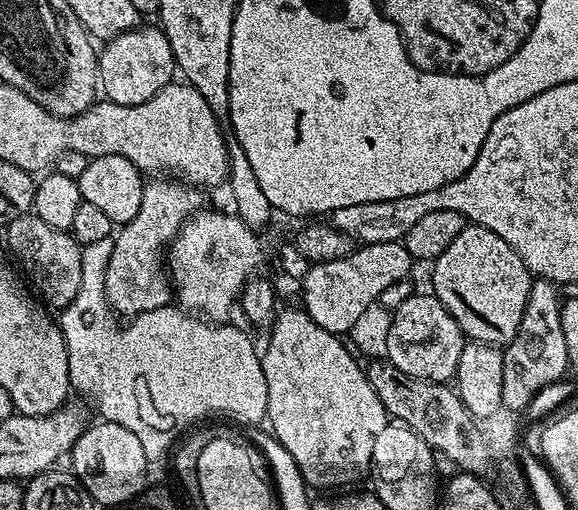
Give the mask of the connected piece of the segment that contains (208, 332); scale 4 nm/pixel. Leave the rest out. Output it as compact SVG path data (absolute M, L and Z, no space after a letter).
M113 236L103 242L91 242L81 250L83 278L79 278L79 292L60 313L59 325L66 342L67 370L72 391L82 392L97 403L102 421L118 424L131 430L143 442L146 465L153 466L170 455L177 435L188 424L218 412L230 416L244 426L257 426L268 414L267 381L261 365L259 348L233 322L210 322L198 318L177 306L156 308L132 317L126 328L120 328L118 317L105 298L105 267L111 258Z

